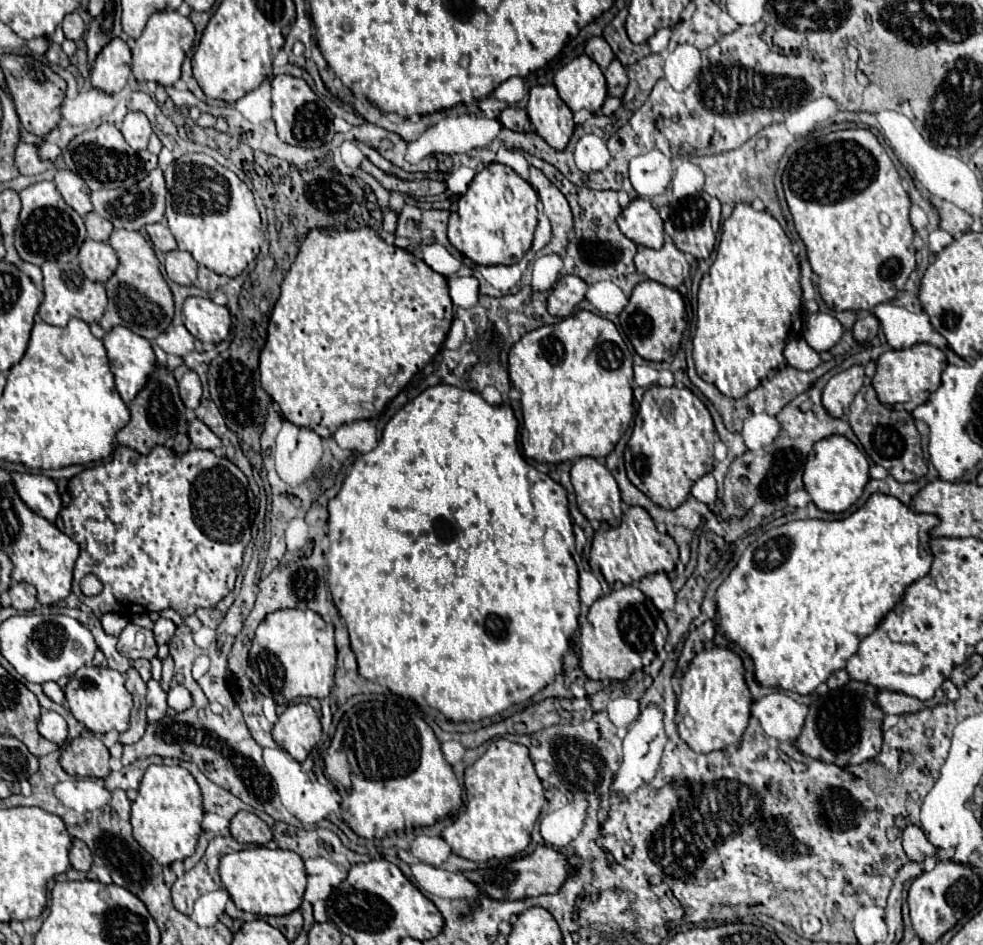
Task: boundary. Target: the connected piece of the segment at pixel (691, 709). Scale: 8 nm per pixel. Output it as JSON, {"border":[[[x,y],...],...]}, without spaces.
{"border":[[[710,647],[700,651],[688,665],[676,705],[676,723],[682,739],[698,753],[710,753],[738,745],[750,719],[752,695],[744,679],[744,663],[728,647]]]}

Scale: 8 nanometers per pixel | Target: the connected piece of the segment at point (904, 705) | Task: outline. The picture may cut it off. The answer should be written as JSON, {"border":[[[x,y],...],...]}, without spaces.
{"border":[[[880,691],[878,693],[878,705],[882,707],[882,711],[886,715],[890,715],[890,713],[896,713],[896,715],[912,713],[912,711],[916,711],[914,703],[916,703],[914,697],[898,693],[898,691]]]}

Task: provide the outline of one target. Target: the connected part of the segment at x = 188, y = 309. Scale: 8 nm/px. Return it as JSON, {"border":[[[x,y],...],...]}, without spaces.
{"border":[[[188,297],[182,309],[186,329],[200,341],[220,343],[230,333],[230,311],[204,297]]]}

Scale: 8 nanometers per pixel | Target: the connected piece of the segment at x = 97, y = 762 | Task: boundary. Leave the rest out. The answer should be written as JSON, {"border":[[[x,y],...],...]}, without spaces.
{"border":[[[80,735],[72,739],[60,755],[60,765],[68,775],[106,777],[110,773],[110,753],[98,737]]]}

